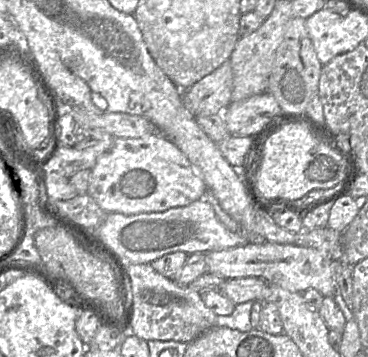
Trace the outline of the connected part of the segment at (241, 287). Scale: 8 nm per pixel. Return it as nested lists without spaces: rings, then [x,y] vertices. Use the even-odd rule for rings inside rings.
[[[242,277],[227,279],[219,291],[235,304],[247,301],[263,301],[270,294],[269,283],[261,278]]]

